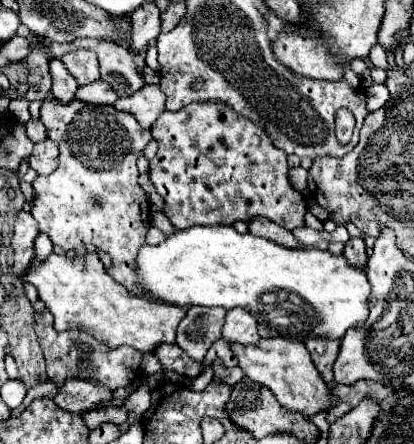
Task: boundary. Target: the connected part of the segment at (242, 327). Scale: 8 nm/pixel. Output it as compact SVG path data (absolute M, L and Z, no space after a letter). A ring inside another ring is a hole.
M232 308L226 314L226 324L222 330L222 338L226 342L240 342L240 344L258 344L258 322L256 318L246 312L246 308Z

